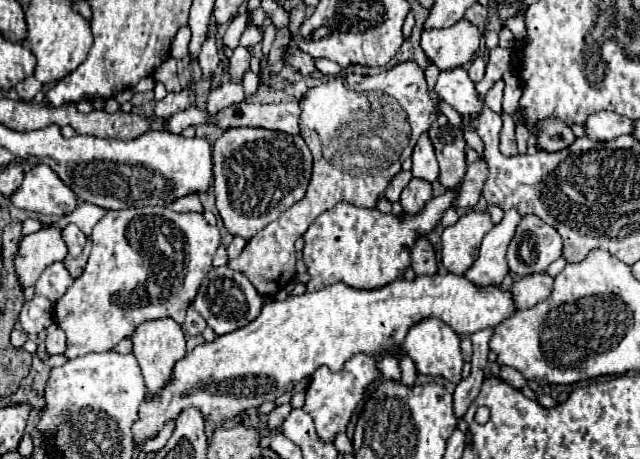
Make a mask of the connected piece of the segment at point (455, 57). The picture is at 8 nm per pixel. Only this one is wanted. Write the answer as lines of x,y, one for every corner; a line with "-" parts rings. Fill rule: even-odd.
458,21
456,27
424,31
420,47
440,71
450,71
472,61
472,55
478,51
478,43
478,29
468,21

